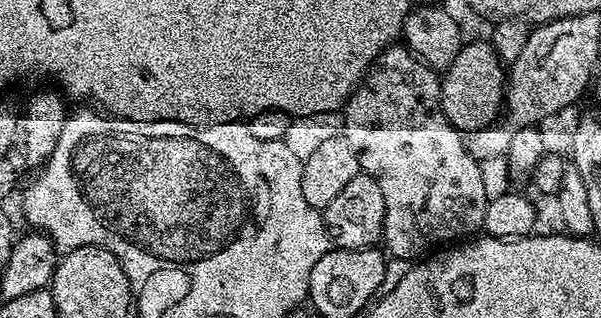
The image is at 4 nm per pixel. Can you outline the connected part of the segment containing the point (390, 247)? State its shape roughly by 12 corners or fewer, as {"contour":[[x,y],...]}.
{"contour":[[395,42],[341,113],[385,251],[473,237],[479,161],[439,73]]}

